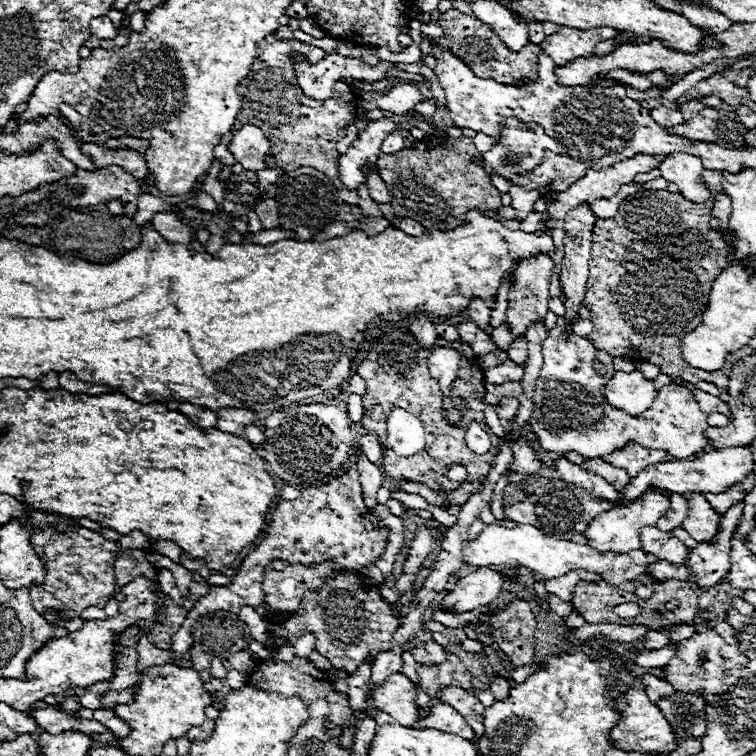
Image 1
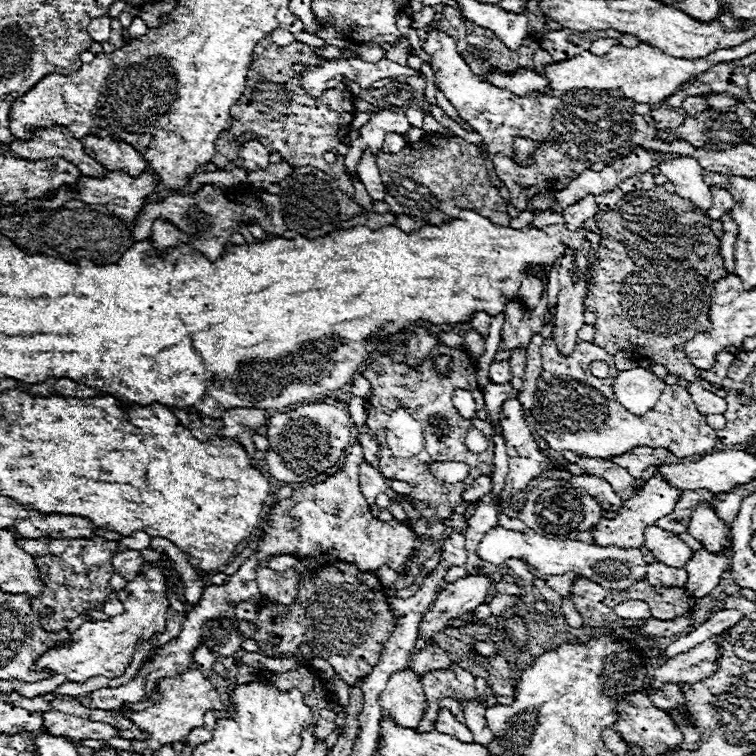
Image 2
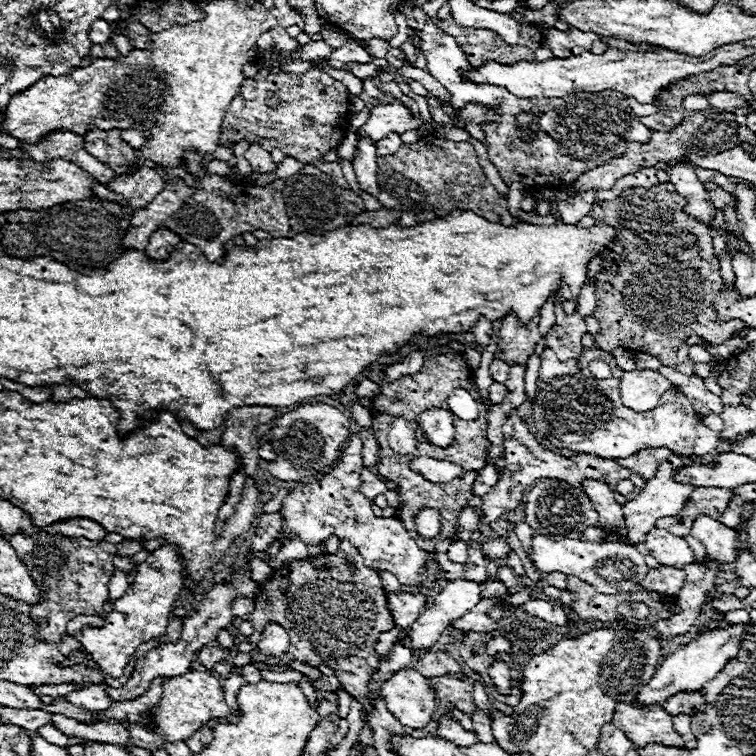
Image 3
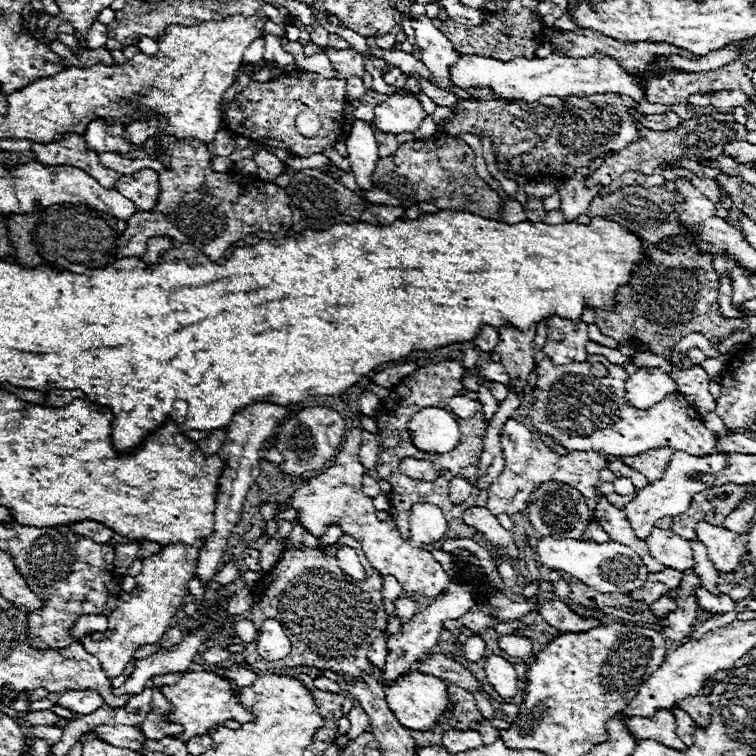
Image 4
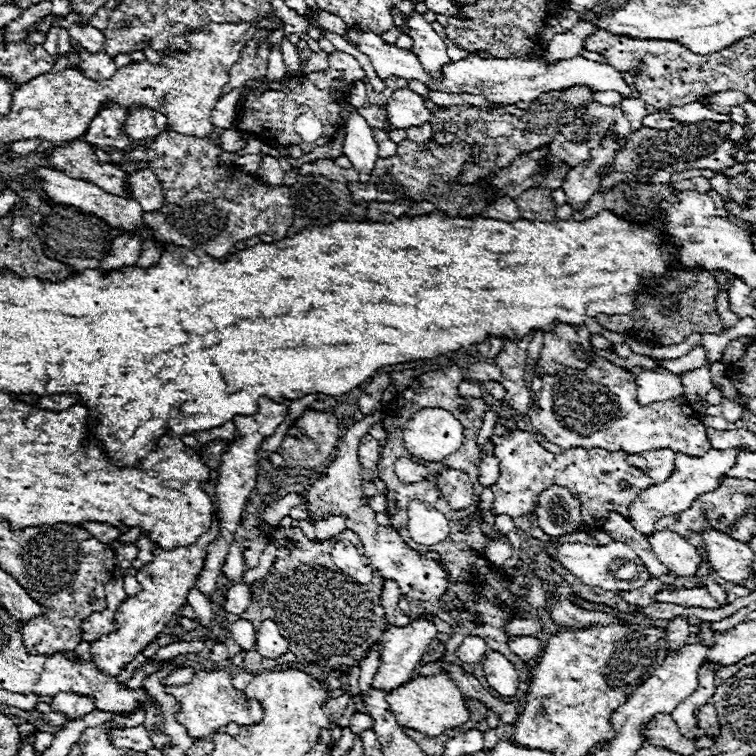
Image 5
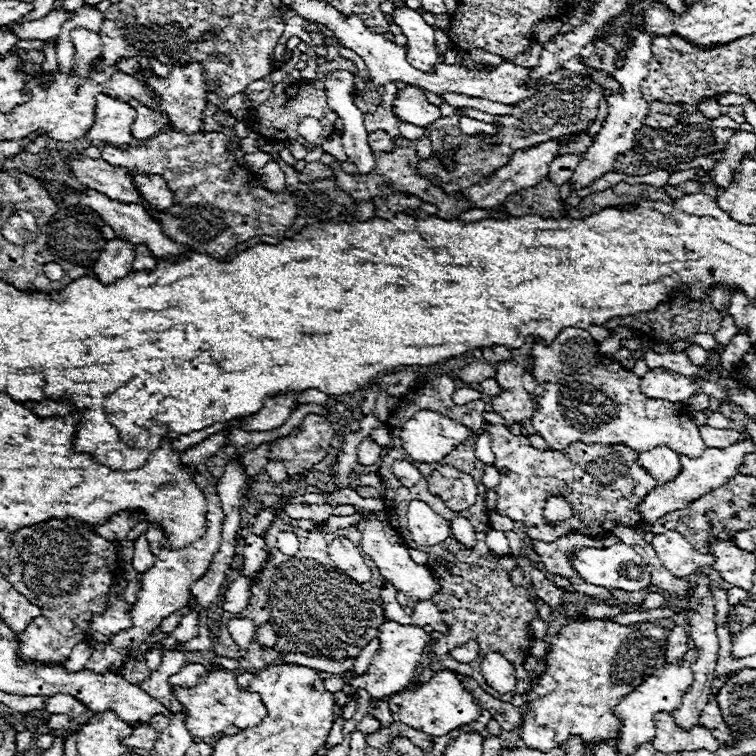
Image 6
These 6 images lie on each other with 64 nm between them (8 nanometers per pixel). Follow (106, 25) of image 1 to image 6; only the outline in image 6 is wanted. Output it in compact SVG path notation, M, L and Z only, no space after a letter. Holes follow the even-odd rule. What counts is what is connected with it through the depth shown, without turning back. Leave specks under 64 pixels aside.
M74 28L70 32L72 44L76 48L72 71L80 76L88 76L88 64L102 54L102 40L98 32L86 28ZM76 70L76 72L75 72Z

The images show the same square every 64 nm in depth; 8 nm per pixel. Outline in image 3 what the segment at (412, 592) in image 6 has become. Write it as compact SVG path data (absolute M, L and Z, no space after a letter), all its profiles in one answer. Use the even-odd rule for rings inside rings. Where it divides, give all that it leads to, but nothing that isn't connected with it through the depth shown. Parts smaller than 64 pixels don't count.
M352 432L350 438L346 440L342 452L340 452L340 458L336 462L336 466L332 468L332 472L324 474L320 480L314 480L310 484L304 484L304 486L298 486L296 490L292 490L286 498L284 498L284 504L282 504L282 514L286 516L286 522L282 526L282 532L288 532L286 538L290 534L298 534L306 544L322 544L332 532L342 540L350 540L350 544L354 544L360 552L360 556L364 558L364 564L372 570L388 570L392 572L402 586L432 586L438 582L440 578L440 566L438 562L432 558L432 554L428 554L426 550L418 548L416 546L416 540L412 540L406 532L406 528L402 526L400 520L392 518L392 520L382 520L378 516L374 516L372 512L372 502L360 492L360 472L362 472L364 464L362 464L362 440L360 440L360 434L358 432Z

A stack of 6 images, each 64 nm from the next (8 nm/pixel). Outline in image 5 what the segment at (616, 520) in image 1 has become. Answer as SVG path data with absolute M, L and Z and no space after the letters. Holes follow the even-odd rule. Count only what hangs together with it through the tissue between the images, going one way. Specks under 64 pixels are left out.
M728 448L728 450L708 450L704 456L686 456L686 454L676 454L676 470L672 472L672 478L668 478L662 484L654 484L636 502L630 506L630 522L640 530L644 536L652 534L652 526L658 518L668 516L668 514L678 514L684 512L700 494L716 490L716 486L722 484L726 472L736 464L736 458L742 450L738 448Z

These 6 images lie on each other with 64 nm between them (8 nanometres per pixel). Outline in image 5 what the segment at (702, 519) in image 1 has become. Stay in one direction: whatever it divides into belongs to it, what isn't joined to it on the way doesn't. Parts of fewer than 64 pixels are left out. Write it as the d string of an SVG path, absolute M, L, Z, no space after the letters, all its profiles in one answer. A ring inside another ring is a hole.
M704 530L702 538L714 572L726 582L744 586L752 574L752 550L746 544L736 542L728 534L720 534L718 530Z

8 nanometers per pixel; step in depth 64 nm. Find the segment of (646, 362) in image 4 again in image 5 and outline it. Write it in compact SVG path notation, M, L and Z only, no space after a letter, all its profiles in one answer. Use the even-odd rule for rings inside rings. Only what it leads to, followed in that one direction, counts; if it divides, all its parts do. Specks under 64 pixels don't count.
M696 346L686 356L658 360L658 363L667 370L672 370L672 373L680 374L682 370L694 370L704 366L707 363L706 352L702 346Z

